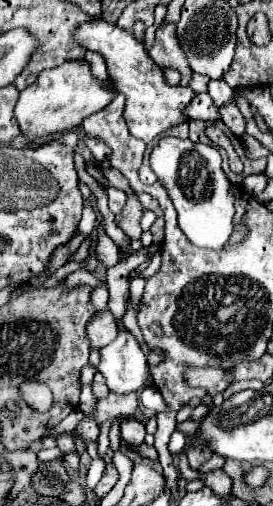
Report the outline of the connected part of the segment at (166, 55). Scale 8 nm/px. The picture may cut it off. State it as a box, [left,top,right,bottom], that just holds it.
[149,21,191,85]

